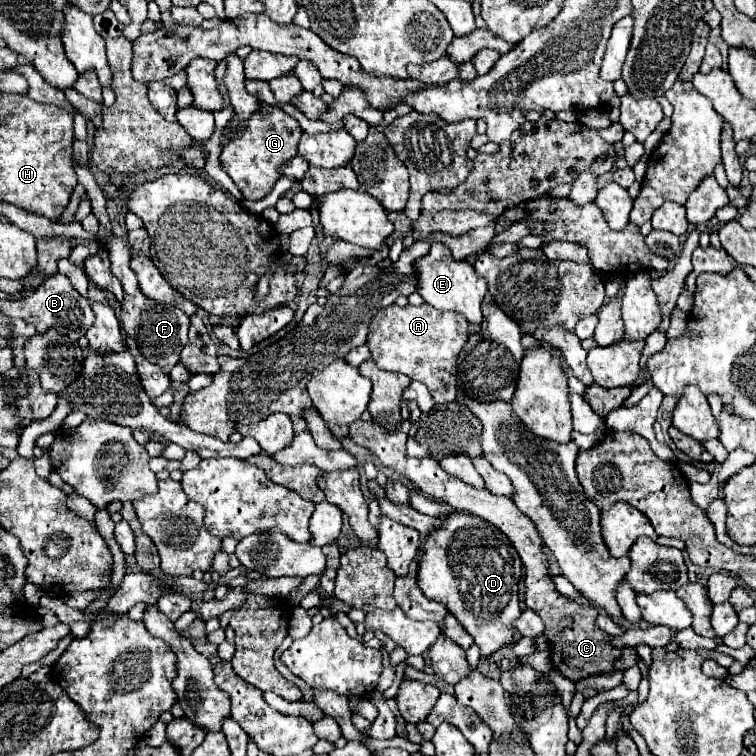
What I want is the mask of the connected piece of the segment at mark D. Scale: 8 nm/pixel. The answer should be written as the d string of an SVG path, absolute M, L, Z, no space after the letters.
M455 512L443 520L443 526L425 540L425 554L419 562L417 584L429 600L441 602L459 624L473 636L475 644L481 648L481 656L487 658L499 648L513 642L515 626L513 622L519 618L519 580L521 580L521 558L517 550L511 546L507 536L497 530L493 524L485 522L479 516L467 512Z

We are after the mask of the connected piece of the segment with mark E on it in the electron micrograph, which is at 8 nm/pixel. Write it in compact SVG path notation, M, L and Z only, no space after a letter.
M435 242L431 252L415 264L419 266L419 294L427 304L439 310L459 312L467 318L469 324L481 324L481 302L487 294L487 282L477 278L473 266L469 266L465 260L455 262L451 252L439 242Z

